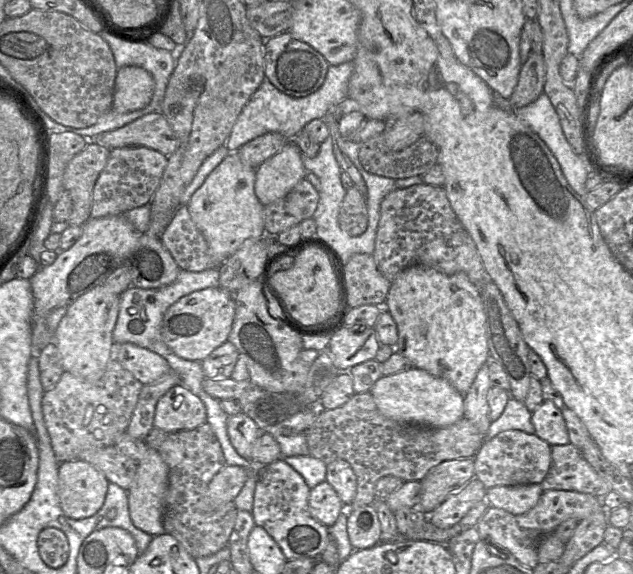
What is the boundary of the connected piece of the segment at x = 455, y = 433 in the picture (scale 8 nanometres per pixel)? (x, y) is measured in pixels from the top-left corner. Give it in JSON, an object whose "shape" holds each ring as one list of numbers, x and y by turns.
{"shape":[[370,391,355,393,341,407,321,410,307,430,309,455,325,464,342,459,347,461,357,478,357,491,349,508,375,502,375,485,384,476,406,481,421,481,431,468,443,461,474,458,486,436,466,418,443,428,433,428,397,422,385,417,377,408]]}

